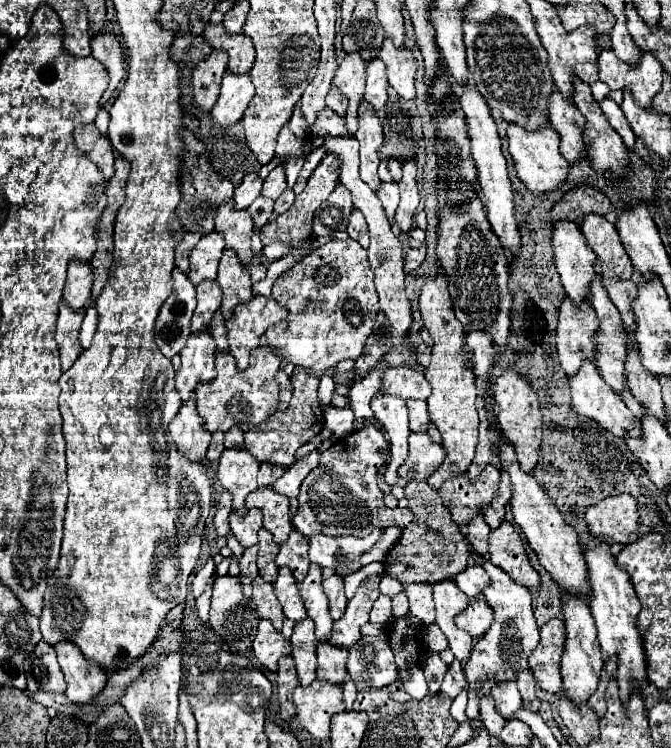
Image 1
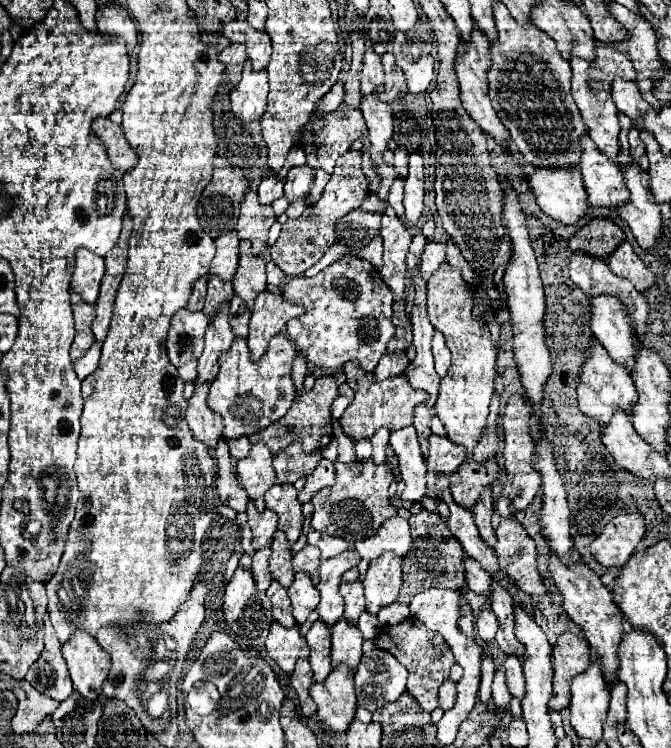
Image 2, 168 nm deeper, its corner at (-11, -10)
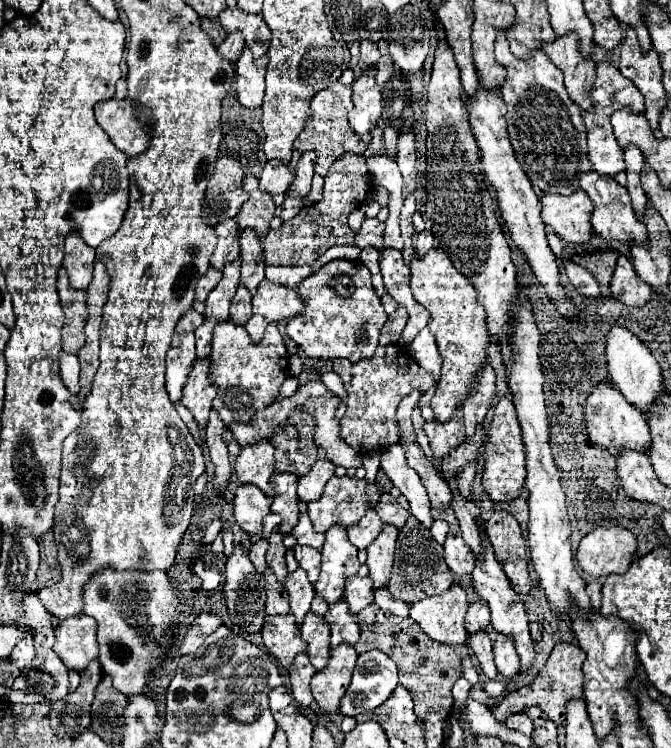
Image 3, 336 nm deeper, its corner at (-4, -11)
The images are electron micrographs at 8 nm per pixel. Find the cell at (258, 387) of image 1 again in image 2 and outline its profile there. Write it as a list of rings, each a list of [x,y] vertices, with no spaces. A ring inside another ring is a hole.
[[[278,333],[270,339],[268,353],[264,353],[262,359],[258,361],[250,359],[246,339],[242,337],[236,337],[230,349],[224,355],[220,355],[220,371],[210,385],[208,405],[222,415],[224,439],[250,437],[256,431],[262,431],[264,427],[276,423],[286,415],[296,395],[292,381],[294,357],[296,357],[296,347],[284,333]]]

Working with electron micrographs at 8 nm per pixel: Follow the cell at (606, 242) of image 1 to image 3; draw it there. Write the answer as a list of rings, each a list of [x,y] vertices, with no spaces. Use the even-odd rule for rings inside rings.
[[[621,254],[611,278],[611,296],[627,306],[643,306],[651,298],[651,294],[653,288],[649,288],[649,284],[645,284],[637,276],[631,260]]]

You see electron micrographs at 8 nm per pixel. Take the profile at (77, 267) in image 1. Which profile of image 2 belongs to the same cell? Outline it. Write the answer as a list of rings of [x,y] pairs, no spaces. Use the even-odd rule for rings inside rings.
[[[78,249],[70,285],[86,303],[96,303],[102,275],[104,275],[104,259],[88,249]]]

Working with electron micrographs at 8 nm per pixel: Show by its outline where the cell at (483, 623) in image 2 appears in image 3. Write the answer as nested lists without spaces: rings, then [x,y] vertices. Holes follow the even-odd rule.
[[[471,602],[465,616],[465,628],[469,634],[481,632],[489,626],[489,608],[485,602]]]

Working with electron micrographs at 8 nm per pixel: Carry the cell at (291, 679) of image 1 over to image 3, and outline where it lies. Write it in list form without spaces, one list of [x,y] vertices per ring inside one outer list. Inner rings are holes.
[[[301,652],[291,668],[289,668],[289,682],[291,682],[291,692],[295,696],[295,700],[303,706],[303,708],[309,708],[309,704],[313,702],[313,696],[311,696],[311,688],[309,688],[309,682],[315,674],[315,668],[311,666],[309,662],[309,656],[305,652]]]

